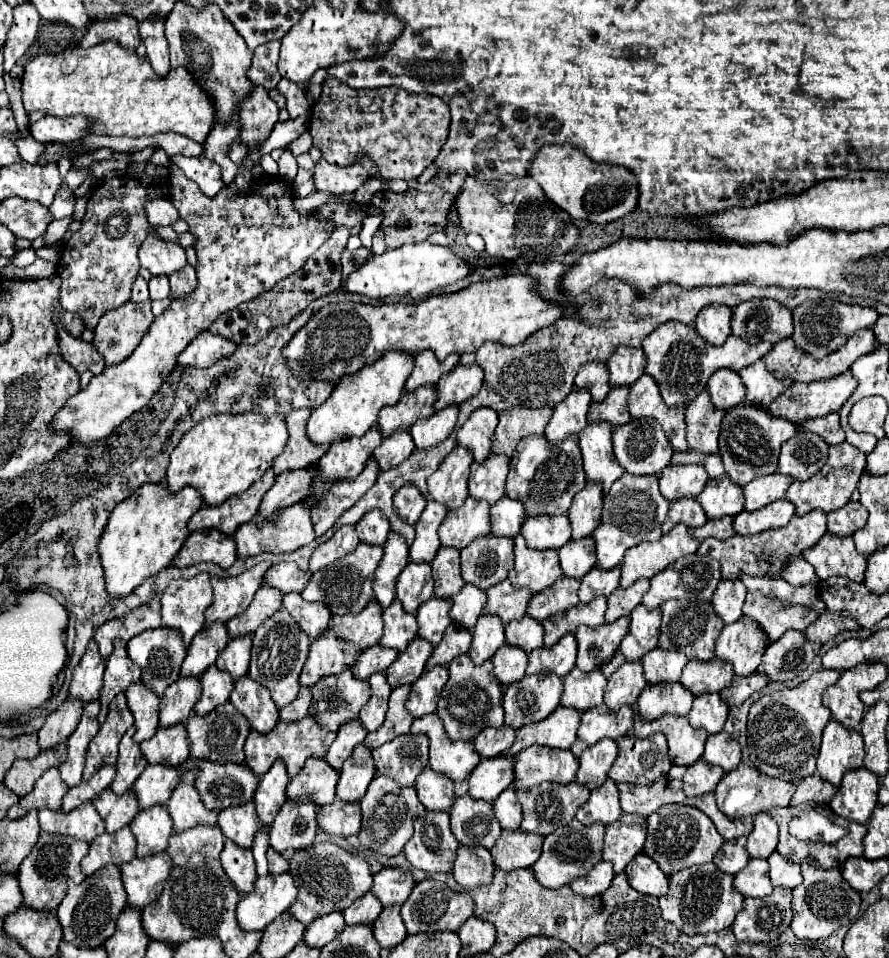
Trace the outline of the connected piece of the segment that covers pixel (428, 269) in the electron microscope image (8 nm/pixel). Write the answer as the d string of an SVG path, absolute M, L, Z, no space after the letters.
M429 242L419 244L405 244L397 250L387 250L385 254L369 256L361 268L349 274L345 284L341 286L347 294L361 294L369 298L387 298L387 296L403 296L409 294L413 298L431 294L437 288L453 284L461 278L471 274L471 266L457 258L449 248L435 246Z

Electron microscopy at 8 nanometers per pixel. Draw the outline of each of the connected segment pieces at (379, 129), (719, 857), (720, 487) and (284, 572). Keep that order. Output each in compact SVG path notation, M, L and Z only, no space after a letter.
M329 76L321 84L321 96L315 102L315 108L309 118L309 134L313 138L313 144L323 152L323 158L337 166L347 166L347 162L355 162L359 154L365 154L369 158L361 160L367 170L371 170L373 178L401 178L401 180L413 180L423 174L423 170L437 158L439 150L443 148L447 134L449 134L449 110L447 104L431 94L411 94L397 86L387 88L349 88L337 78Z
M741 836L741 838L725 842L721 846L721 850L713 858L713 862L719 866L719 870L723 870L727 874L737 874L739 870L743 870L743 866L747 866L749 854L745 850L745 842L747 842L747 838Z
M727 476L709 480L697 500L703 506L707 518L735 516L743 510L741 486L735 486Z
M279 562L279 564L273 564L267 570L265 584L281 590L283 594L287 594L287 592L303 592L309 576L311 574L301 570L295 562Z

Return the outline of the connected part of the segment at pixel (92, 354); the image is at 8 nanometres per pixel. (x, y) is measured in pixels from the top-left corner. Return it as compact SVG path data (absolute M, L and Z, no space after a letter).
M59 330L59 342L61 342L63 358L73 362L75 370L79 370L81 374L85 370L91 370L97 376L105 370L105 360L99 356L95 346L91 346L89 342L71 338L71 334L67 334L65 330Z

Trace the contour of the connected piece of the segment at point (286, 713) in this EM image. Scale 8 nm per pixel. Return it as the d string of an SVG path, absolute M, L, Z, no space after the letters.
M301 686L295 702L281 708L279 716L281 716L283 722L297 722L297 720L301 720L309 714L309 706L311 706L311 690L307 686Z

